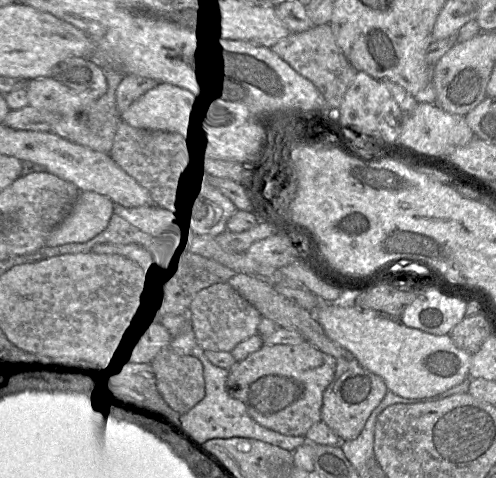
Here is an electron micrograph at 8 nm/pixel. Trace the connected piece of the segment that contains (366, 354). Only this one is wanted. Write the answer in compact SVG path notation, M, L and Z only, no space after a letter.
M321 301L320 305L316 308L315 311L312 311L314 313L314 316L316 320L319 322L319 324L323 327L326 335L335 343L340 345L341 347L345 348L349 352L351 352L355 358L358 360L358 362L368 371L372 372L373 374L381 377L386 386L388 391L391 391L395 393L396 395L399 395L404 398L424 398L424 397L431 397L435 395L439 395L443 393L444 391L460 384L463 382L468 376L469 376L469 369L471 366L471 358L472 354L458 348L454 342L452 341L449 334L446 335L433 335L424 331L421 331L419 329L411 328L406 325L404 325L400 317L397 316L390 316L389 314L371 310L371 309L363 309L358 308L355 305L351 306L335 306L331 303L323 304L324 302Z

